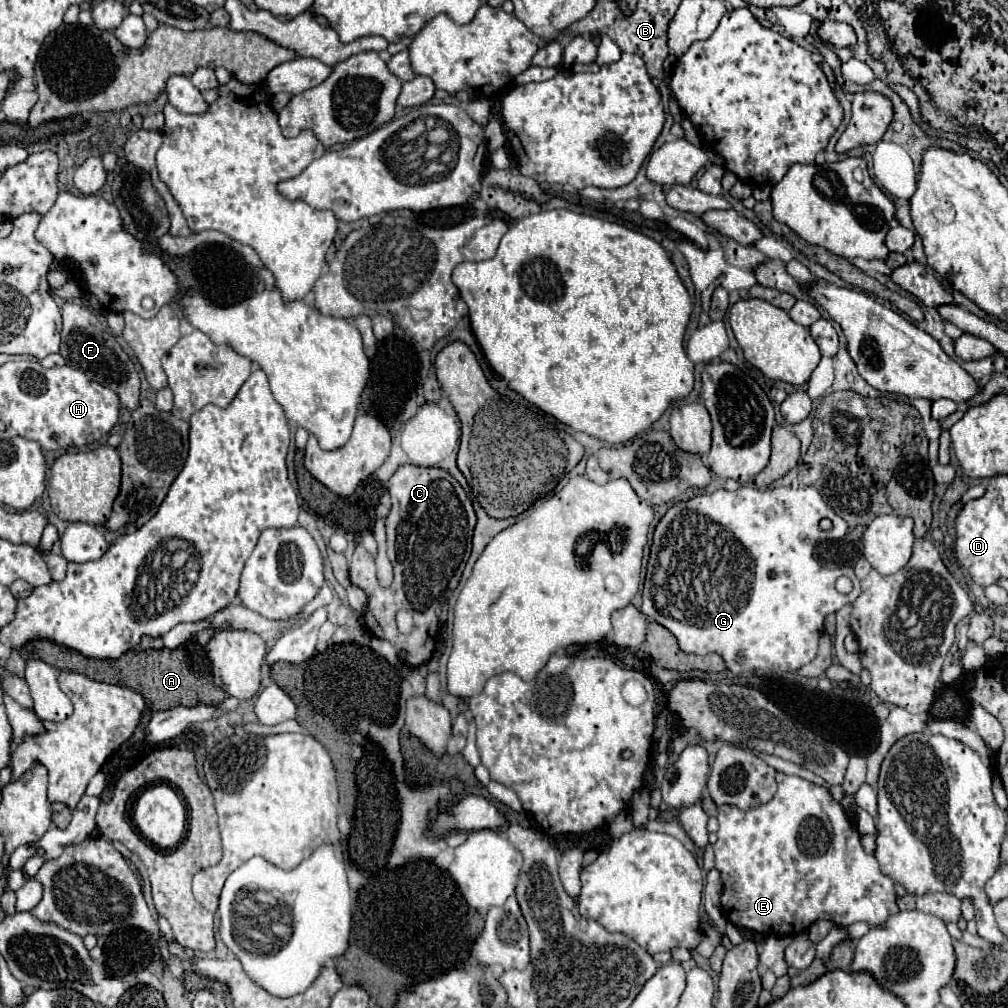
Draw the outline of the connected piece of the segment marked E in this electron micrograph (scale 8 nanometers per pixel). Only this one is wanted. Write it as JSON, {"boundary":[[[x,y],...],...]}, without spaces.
{"boundary":[[[777,773],[777,793],[769,803],[751,811],[741,811],[731,805],[719,809],[719,831],[715,851],[715,867],[721,873],[723,895],[721,905],[731,923],[757,933],[797,935],[805,933],[817,919],[827,919],[843,925],[867,921],[871,927],[885,923],[889,915],[899,911],[895,883],[883,875],[875,855],[863,851],[861,835],[849,821],[847,813],[833,799],[827,787],[815,785],[797,775]]]}

